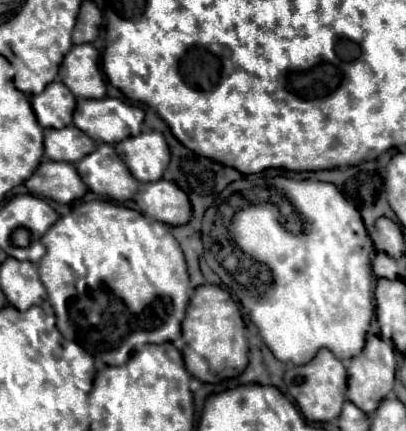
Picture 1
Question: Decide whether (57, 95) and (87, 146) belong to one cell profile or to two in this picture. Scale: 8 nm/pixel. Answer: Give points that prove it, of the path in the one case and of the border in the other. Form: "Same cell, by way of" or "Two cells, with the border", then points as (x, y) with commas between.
Two cells, with the border (43, 128), (62, 129), (62, 127), (67, 127), (68, 125), (73, 124)

